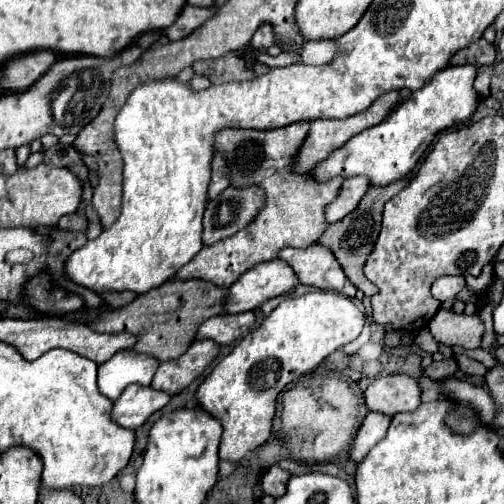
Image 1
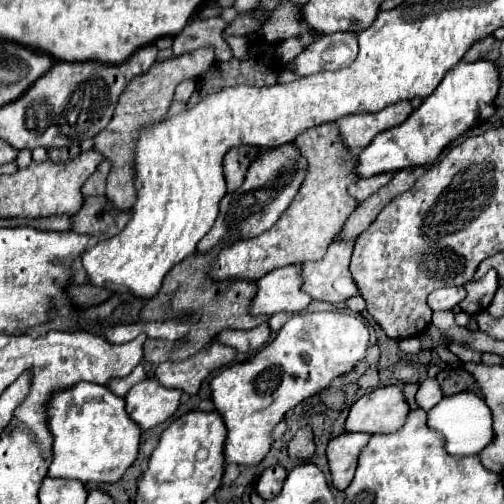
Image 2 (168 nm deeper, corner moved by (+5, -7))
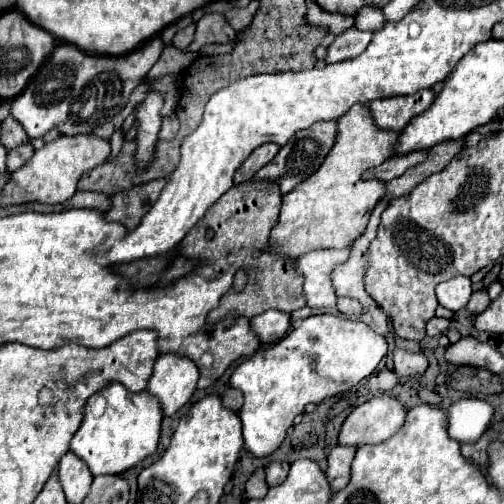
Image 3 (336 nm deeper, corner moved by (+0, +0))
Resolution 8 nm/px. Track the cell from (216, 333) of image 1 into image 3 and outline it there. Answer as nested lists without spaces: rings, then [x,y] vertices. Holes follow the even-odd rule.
[[[267,310],[251,320],[253,330],[257,336],[261,336],[263,344],[275,344],[279,342],[287,330],[291,328],[291,314],[279,312],[279,310]]]

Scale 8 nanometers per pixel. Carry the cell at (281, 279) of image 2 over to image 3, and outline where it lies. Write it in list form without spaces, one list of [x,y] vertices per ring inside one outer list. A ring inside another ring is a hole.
[[[349,248],[345,250],[313,250],[297,260],[299,272],[305,276],[305,296],[311,308],[335,308],[337,294],[331,282],[335,266],[349,260]]]

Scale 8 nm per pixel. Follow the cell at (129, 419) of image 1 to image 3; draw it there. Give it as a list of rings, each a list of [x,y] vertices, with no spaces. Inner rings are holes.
[[[161,354],[157,358],[147,392],[155,394],[161,400],[165,416],[171,416],[191,400],[197,380],[199,370],[191,358],[179,354]]]

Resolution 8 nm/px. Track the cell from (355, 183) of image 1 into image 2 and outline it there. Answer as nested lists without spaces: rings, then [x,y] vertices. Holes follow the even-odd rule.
[[[382,173],[382,175],[374,175],[374,177],[368,177],[368,179],[358,179],[356,183],[352,183],[348,187],[348,193],[358,201],[366,201],[370,195],[374,195],[380,187],[384,187],[388,181],[392,179],[390,173]]]

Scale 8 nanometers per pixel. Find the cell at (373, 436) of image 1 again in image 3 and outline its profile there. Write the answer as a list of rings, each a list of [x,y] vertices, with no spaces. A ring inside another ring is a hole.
[[[335,446],[327,456],[325,476],[333,492],[339,492],[351,480],[351,460],[355,456],[353,446]]]

